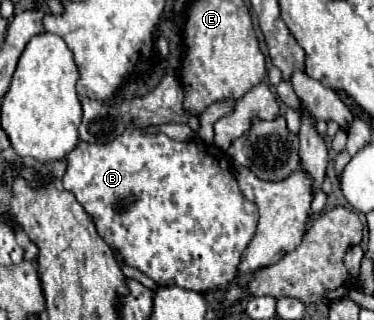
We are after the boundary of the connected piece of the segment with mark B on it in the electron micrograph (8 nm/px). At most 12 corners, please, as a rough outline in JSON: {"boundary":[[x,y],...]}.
{"boundary":[[128,123],[66,159],[98,235],[162,287],[236,279],[258,207],[214,143]]}

